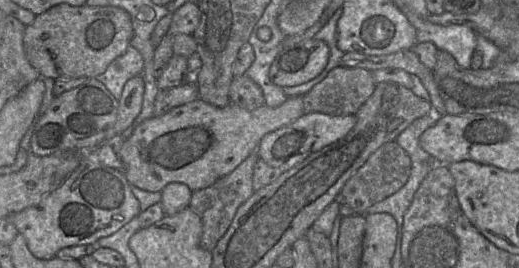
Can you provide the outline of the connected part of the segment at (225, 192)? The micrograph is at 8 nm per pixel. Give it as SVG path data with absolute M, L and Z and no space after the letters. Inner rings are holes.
M253 152L229 174L217 179L206 188L192 192L189 207L201 219L200 245L206 250L210 252L213 250L231 224L238 208L254 193L253 169L258 159L257 152Z

